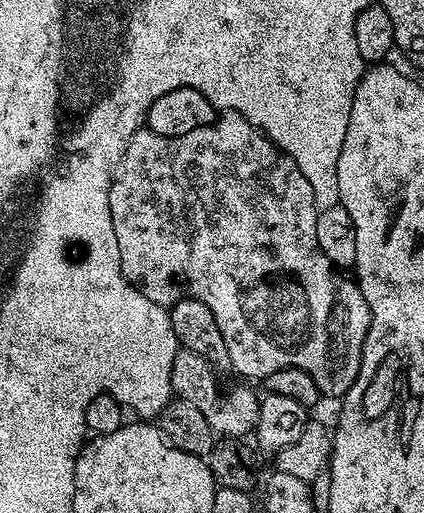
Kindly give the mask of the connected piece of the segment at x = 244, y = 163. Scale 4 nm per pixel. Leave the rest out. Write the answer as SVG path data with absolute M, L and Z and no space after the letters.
M232 113L218 114L217 120L206 127L191 129L183 137L159 137L148 129L137 131L131 137L123 157L113 174L109 186L109 204L111 221L115 225L115 237L119 241L119 261L121 272L133 287L140 287L147 301L155 301L163 308L170 308L183 297L198 299L211 309L215 321L219 324L219 333L223 333L223 345L227 345L230 368L249 379L265 380L275 369L294 367L311 373L315 385L319 385L322 396L337 395L344 397L347 389L359 377L359 365L363 357L363 341L367 337L370 313L361 288L344 270L334 267L333 262L317 250L315 225L317 224L318 204L309 182L299 175L299 165L289 155L281 152L270 139L255 125L248 123L242 115Z

